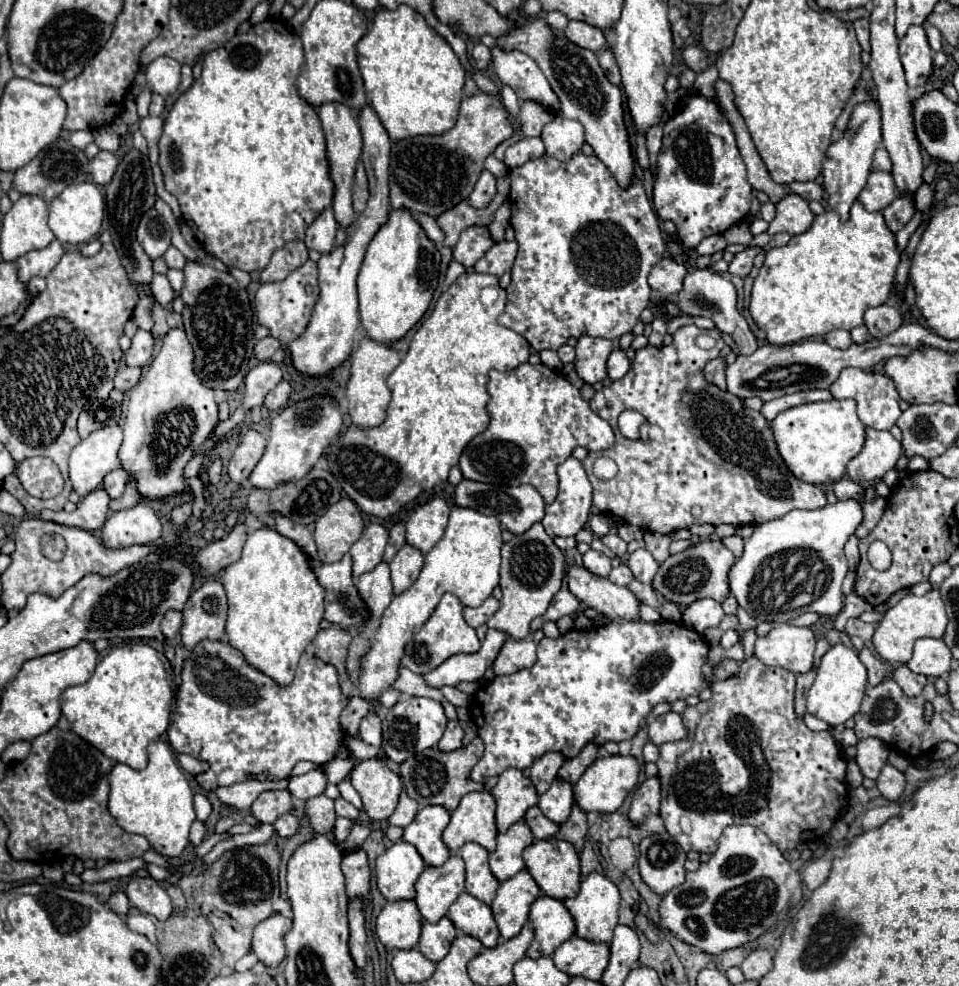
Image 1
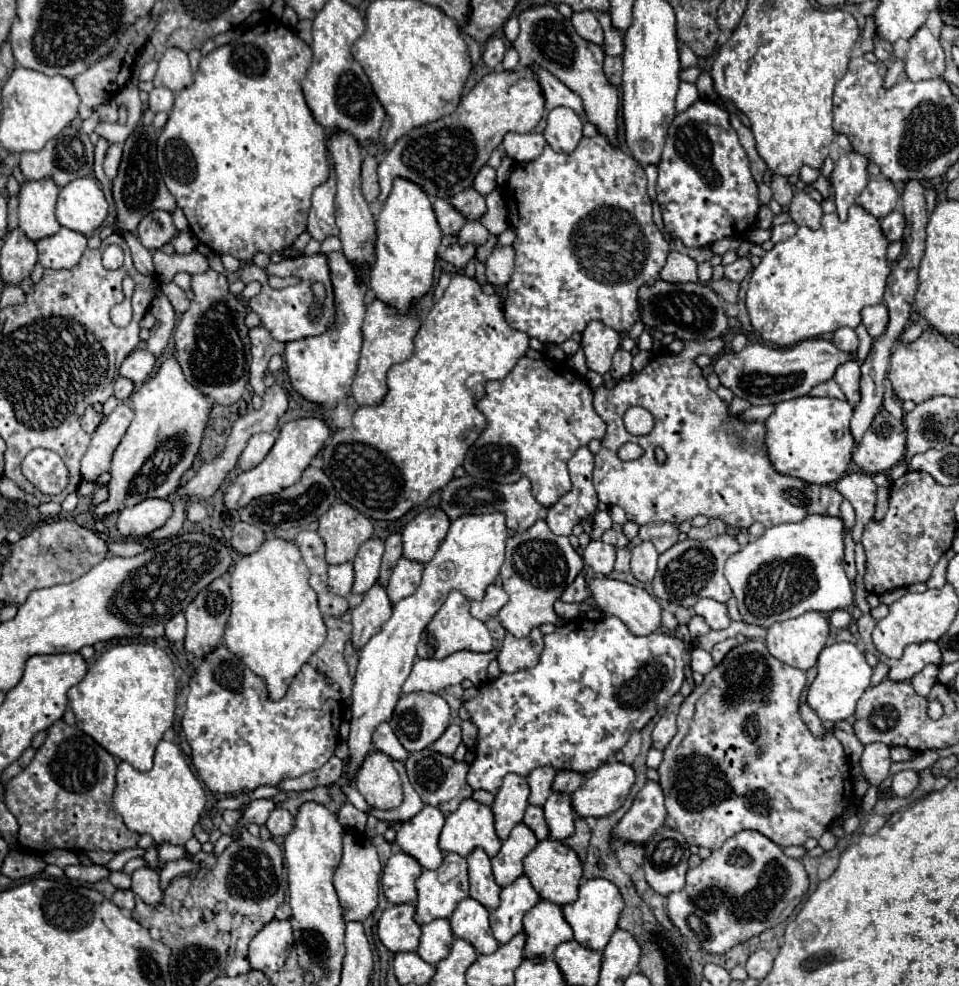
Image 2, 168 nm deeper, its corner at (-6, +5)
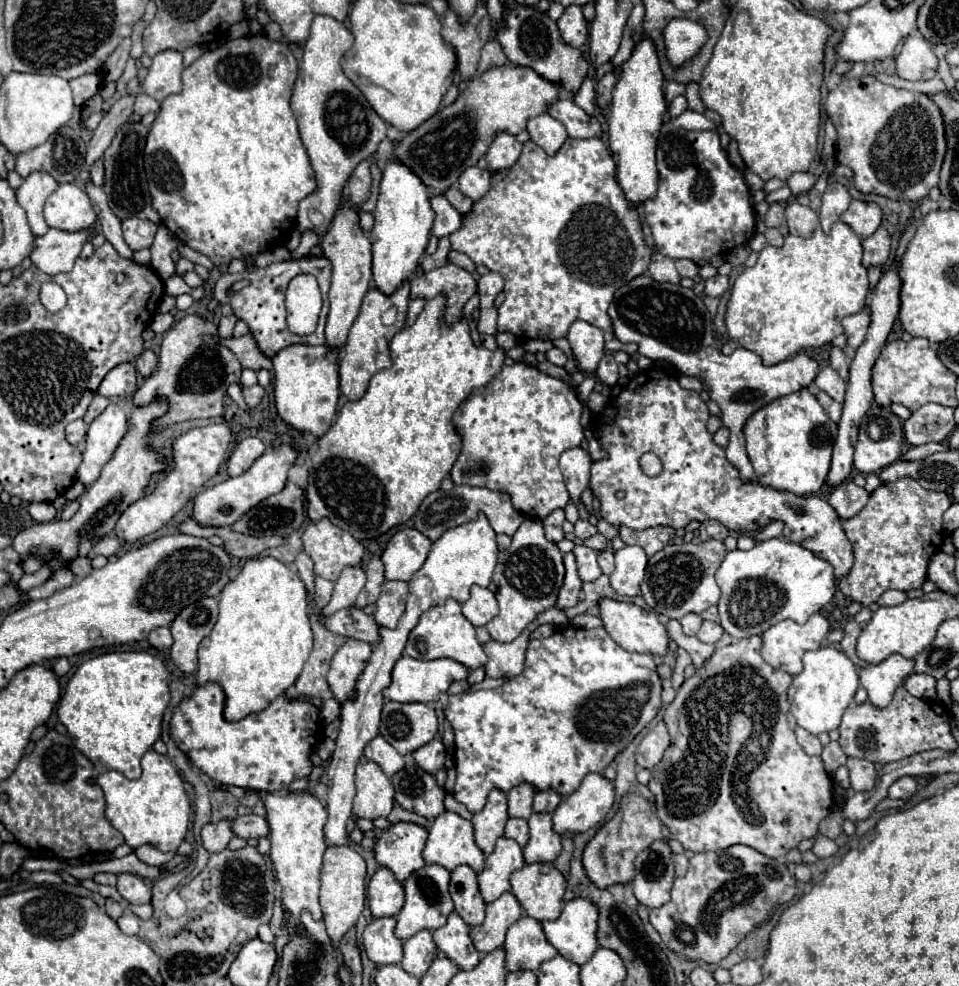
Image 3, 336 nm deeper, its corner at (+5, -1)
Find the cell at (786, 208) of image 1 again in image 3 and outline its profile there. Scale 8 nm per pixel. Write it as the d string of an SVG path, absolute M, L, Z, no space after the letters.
M792 200L786 206L786 220L788 220L788 228L790 234L808 238L820 224L818 214L814 210L810 210L810 206L802 206L796 200Z

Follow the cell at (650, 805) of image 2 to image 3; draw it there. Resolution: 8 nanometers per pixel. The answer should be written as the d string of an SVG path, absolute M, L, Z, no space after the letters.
M630 792L620 800L620 810L616 812L616 816L610 822L606 822L584 848L584 856L582 856L584 868L590 876L590 880L600 888L628 882L634 878L636 854L660 838L664 838L664 836L662 836L660 820L654 812L654 804L648 802L646 798Z

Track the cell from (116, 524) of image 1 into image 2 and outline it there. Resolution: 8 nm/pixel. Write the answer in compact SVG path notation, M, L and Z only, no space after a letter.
M143 500L133 508L127 508L117 518L117 528L123 536L143 538L161 528L173 514L173 506L167 500Z

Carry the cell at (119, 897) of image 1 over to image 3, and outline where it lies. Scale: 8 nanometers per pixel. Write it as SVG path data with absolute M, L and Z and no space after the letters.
M106 898L106 904L104 904L104 910L106 910L106 914L112 918L112 920L118 920L120 916L122 916L122 912L124 912L124 906L120 904L120 902L116 902L116 900L112 900L112 898Z

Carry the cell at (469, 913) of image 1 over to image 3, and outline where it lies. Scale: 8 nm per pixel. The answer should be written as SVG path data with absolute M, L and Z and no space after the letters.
M452 912L448 922L434 930L432 936L436 948L454 960L462 970L472 970L480 962L480 954L470 938L470 926L456 912Z

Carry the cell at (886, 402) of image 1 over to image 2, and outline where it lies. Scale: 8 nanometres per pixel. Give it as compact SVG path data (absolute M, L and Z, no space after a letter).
M847 360L843 362L837 370L833 380L839 384L839 388L843 390L843 394L847 396L849 404L855 406L859 402L859 378L861 378L861 370L859 370L859 362L857 360Z

